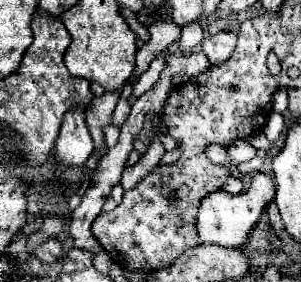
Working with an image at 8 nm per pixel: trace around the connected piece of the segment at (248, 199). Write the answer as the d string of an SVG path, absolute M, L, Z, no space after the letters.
M256 174L252 178L252 188L230 194L226 190L214 190L200 200L196 230L198 230L198 244L218 244L224 248L244 248L250 242L252 230L258 224L258 218L264 206L274 198L274 182L266 174Z

